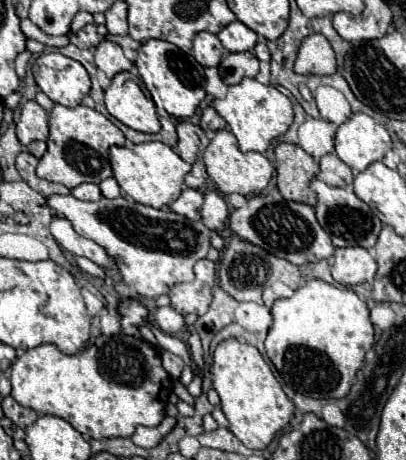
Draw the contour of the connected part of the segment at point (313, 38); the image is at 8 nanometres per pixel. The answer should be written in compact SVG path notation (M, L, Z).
M308 35L296 57L294 65L300 75L332 75L336 73L336 55L324 35Z

